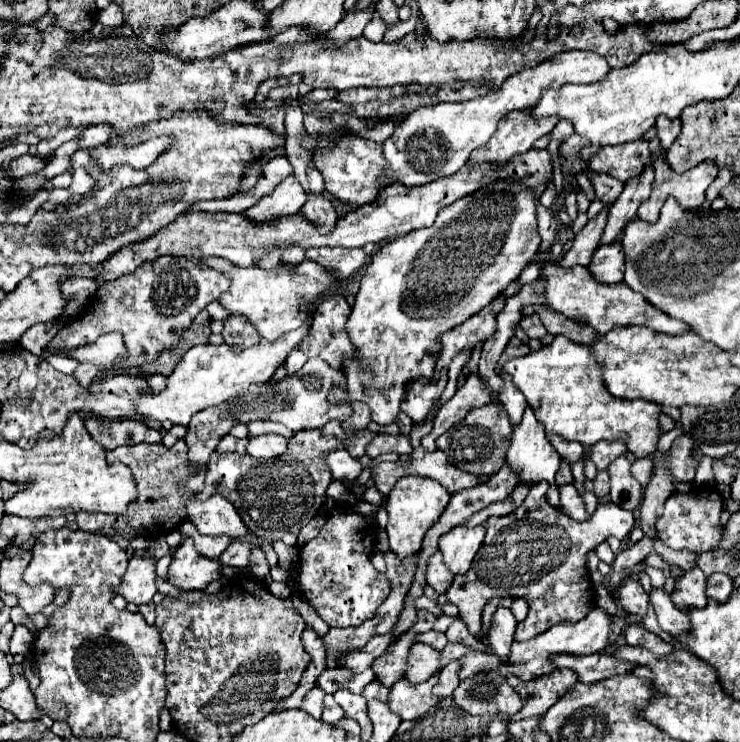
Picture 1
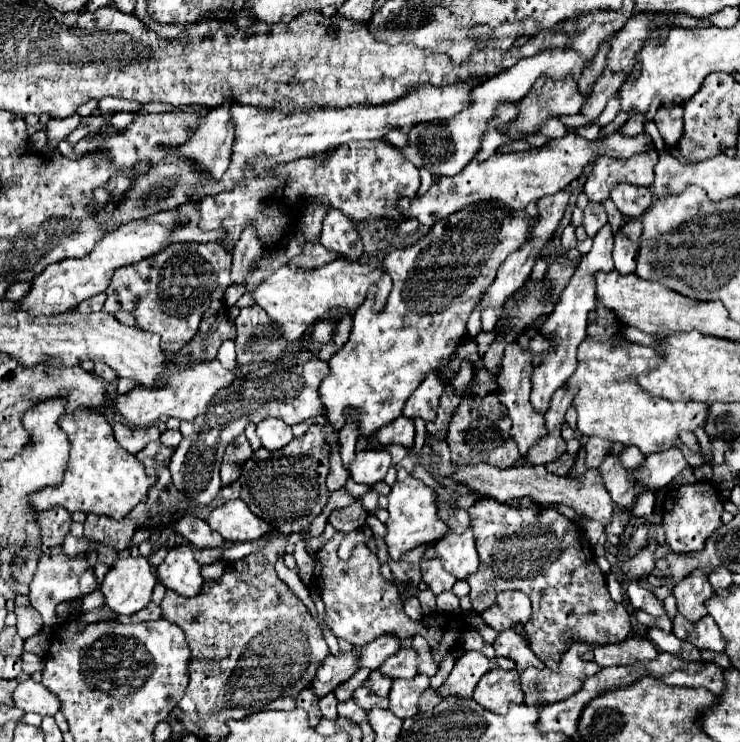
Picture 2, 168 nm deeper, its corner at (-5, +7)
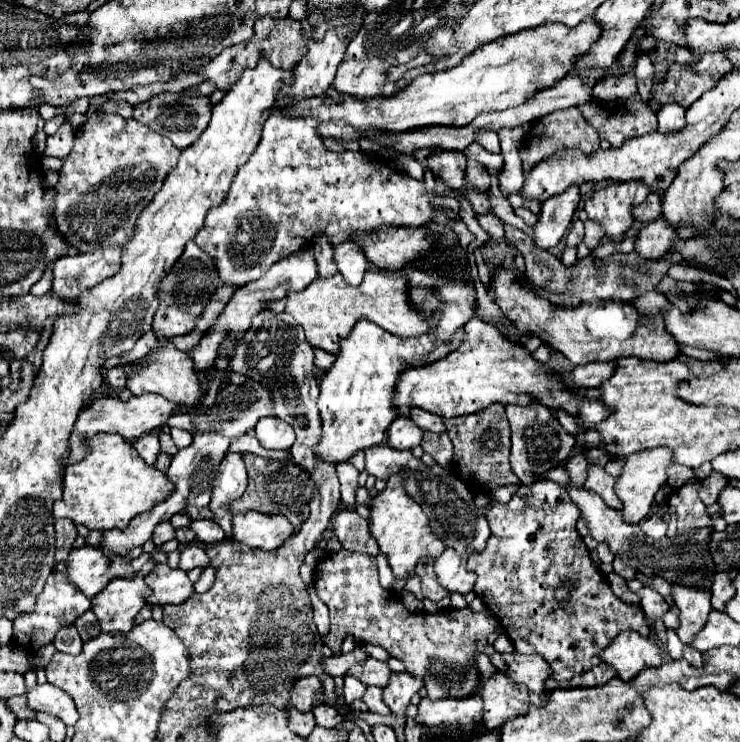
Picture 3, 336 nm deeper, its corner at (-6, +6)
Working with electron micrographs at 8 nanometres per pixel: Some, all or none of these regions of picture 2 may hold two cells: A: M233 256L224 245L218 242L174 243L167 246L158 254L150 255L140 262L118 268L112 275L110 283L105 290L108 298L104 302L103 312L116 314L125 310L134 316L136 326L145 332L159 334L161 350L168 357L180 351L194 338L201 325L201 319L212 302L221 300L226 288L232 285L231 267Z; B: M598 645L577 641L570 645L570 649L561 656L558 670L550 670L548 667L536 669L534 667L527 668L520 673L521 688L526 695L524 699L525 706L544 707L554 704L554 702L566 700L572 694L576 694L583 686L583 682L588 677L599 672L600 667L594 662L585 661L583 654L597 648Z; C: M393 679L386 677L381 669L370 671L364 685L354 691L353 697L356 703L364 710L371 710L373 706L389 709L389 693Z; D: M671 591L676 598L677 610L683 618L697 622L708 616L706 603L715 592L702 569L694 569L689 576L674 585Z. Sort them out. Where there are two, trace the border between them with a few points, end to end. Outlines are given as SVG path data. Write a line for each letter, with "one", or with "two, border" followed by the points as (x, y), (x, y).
A: one
B: one
C: two, border (363, 685), (378, 695), (388, 697)
D: one

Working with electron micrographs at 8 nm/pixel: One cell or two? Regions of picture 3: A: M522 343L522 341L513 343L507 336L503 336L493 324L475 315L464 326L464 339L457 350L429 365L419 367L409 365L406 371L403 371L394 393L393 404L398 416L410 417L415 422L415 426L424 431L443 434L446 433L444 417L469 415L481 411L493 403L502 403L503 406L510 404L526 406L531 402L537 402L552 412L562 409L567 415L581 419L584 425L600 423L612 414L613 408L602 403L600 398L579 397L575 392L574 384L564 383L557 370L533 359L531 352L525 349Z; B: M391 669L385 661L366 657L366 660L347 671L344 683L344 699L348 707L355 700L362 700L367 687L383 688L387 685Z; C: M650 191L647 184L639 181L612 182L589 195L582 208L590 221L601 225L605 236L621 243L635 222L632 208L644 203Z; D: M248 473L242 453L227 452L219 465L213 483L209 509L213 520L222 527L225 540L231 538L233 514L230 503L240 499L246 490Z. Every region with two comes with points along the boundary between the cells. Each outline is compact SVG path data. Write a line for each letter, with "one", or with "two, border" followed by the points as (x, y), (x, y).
A: two, border (409, 416), (408, 413), (414, 407), (417, 407), (438, 414), (442, 418)
B: two, border (346, 676), (355, 676), (367, 686)
C: one
D: one

